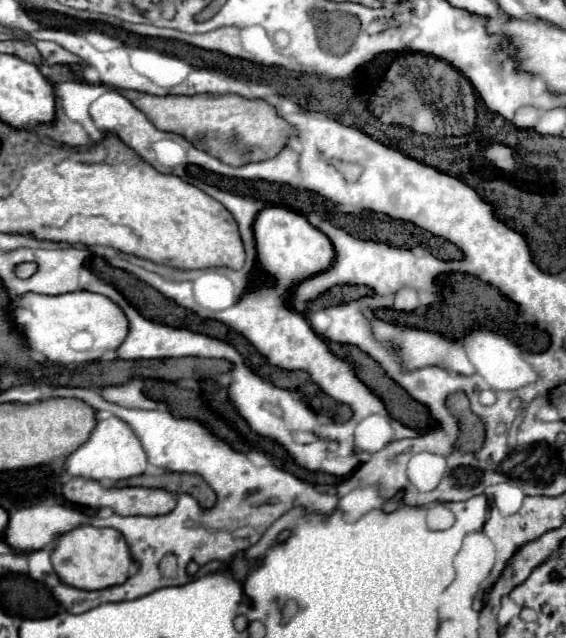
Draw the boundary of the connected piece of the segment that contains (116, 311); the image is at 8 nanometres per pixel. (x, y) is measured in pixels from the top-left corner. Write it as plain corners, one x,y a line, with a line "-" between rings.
70,292
60,296
24,294
10,304
10,318
16,322
30,350
56,364
90,362
118,350
128,336
128,318
110,298
94,292

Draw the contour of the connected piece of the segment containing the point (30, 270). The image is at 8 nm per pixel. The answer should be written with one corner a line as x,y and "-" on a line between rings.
20,262
20,266
14,266
16,278
24,278
24,280
28,280
36,270
38,270
38,264
34,262

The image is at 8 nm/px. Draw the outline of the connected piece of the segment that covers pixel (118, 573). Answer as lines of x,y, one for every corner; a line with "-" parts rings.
80,526
56,540
52,552
52,566
58,572
60,580
68,586
80,590
104,590
110,586
124,584
130,576
132,554
124,536
114,528
94,528

